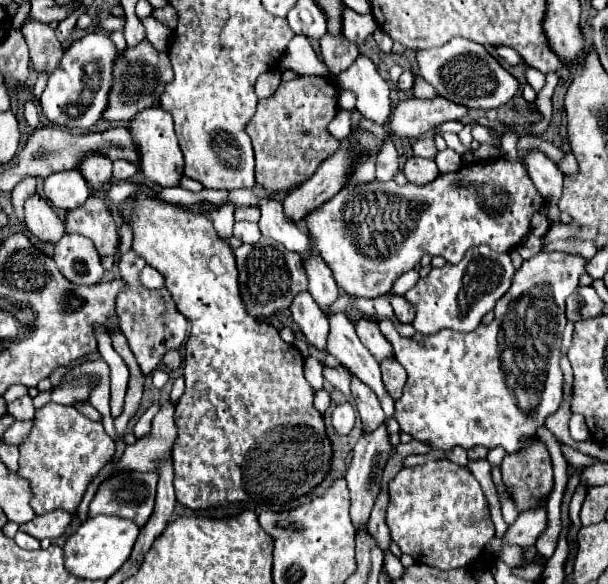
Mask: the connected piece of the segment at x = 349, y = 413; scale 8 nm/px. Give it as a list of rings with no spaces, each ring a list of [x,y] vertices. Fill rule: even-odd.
[[[351,403],[337,405],[331,415],[331,423],[333,423],[335,431],[341,435],[351,433],[351,429],[355,427],[355,419],[357,419],[357,415],[355,415],[355,407]]]

